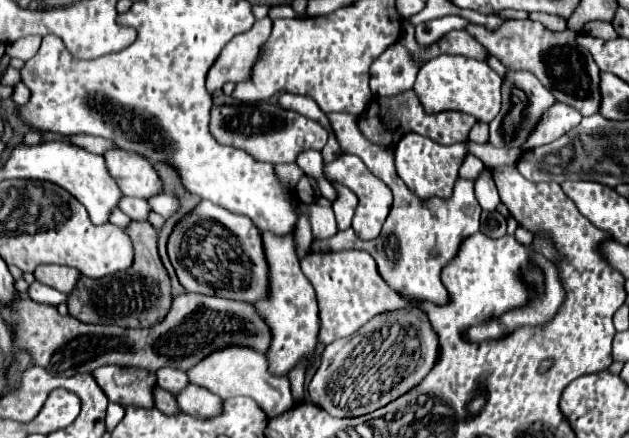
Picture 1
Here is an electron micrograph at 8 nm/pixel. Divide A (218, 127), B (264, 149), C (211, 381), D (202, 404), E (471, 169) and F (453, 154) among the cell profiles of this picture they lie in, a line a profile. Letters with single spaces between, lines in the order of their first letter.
A B
C
D
E
F

